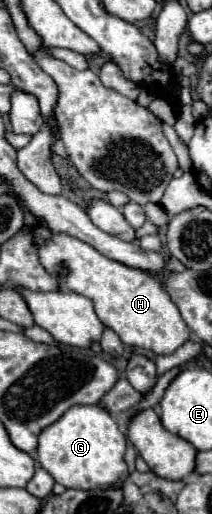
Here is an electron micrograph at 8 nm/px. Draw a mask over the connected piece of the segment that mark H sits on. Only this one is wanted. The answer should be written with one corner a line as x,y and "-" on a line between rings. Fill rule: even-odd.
45,226
35,228
37,254
43,268
59,278
59,290
83,294
93,300
99,320
115,330
125,346
141,346
153,354
173,354
183,342
189,340
189,328
181,320
177,306
161,288
161,278
143,270
119,264
87,242
69,234
51,232
-
63,270
67,274
63,276

